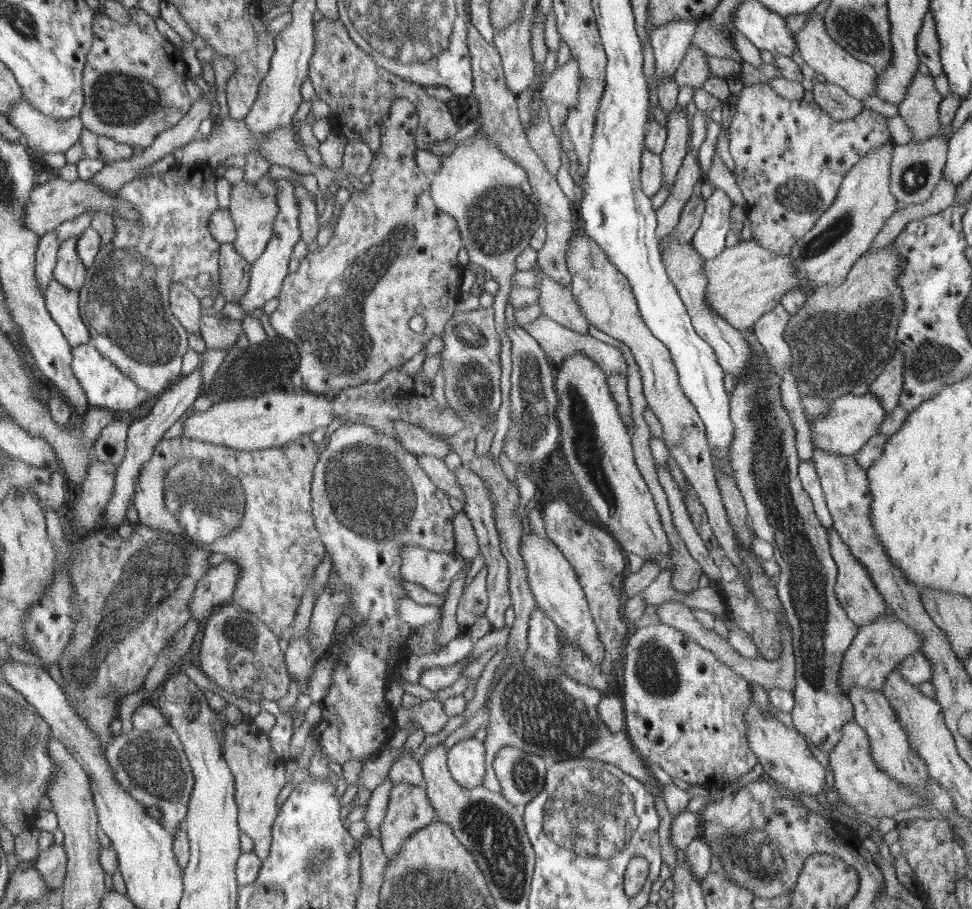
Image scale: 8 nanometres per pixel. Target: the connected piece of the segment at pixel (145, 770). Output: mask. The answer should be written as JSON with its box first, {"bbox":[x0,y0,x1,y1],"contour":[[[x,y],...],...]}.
{"bbox":[106,724,195,837],"contour":[[[170,724],[150,732],[133,728],[128,733],[115,734],[106,750],[108,764],[112,765],[118,784],[136,802],[148,808],[158,806],[163,812],[158,821],[160,826],[175,837],[180,826],[186,822],[192,792],[195,790],[194,770],[178,733]]]}

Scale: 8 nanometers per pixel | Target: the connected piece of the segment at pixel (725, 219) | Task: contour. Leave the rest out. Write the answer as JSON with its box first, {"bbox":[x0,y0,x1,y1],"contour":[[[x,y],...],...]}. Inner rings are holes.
{"bbox":[692,189,732,260],"contour":[[[713,189],[711,196],[705,200],[705,211],[701,220],[701,225],[694,233],[692,243],[697,253],[704,259],[710,260],[719,256],[725,249],[726,239],[731,232],[731,210],[732,199],[727,192],[722,189]]]}

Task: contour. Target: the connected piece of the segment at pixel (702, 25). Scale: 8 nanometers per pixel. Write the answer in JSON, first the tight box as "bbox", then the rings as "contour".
{"bbox":[691,17,740,60],"contour":[[[706,17],[699,21],[698,28],[693,34],[691,45],[696,45],[705,50],[709,56],[740,60],[740,54],[734,41],[730,39],[730,35],[715,30],[715,28],[710,28]]]}

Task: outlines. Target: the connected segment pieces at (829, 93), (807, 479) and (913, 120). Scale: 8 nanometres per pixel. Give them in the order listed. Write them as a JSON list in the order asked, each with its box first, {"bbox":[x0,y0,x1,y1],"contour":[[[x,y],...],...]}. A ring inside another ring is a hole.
[{"bbox":[813,82,864,121],"contour":[[[830,82],[814,85],[813,94],[813,100],[836,121],[856,118],[864,109],[861,101],[852,98],[840,86]]]},{"bbox":[798,461,833,534],"contour":[[[801,461],[798,476],[800,477],[804,490],[808,492],[812,499],[815,513],[829,534],[829,530],[832,529],[833,526],[833,520],[827,507],[825,494],[821,487],[815,464],[812,461]]]},{"bbox":[898,72,943,143],"contour":[[[917,72],[898,105],[899,115],[914,133],[910,142],[917,143],[934,137],[941,128],[939,106],[943,98],[936,91],[934,79],[931,75]]]}]

